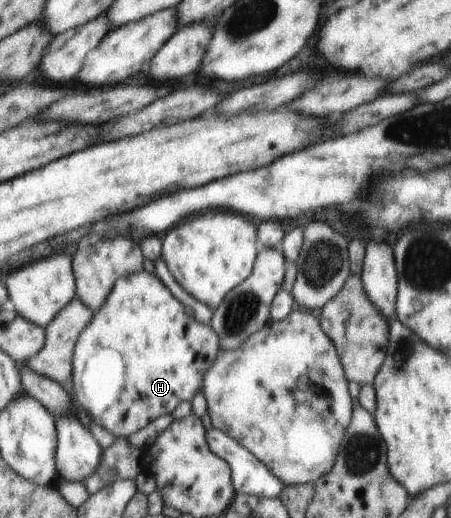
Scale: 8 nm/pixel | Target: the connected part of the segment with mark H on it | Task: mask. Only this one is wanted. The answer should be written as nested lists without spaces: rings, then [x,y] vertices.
[[[139,271],[135,275],[127,275],[127,278],[121,278],[115,283],[115,287],[111,289],[111,293],[107,297],[103,306],[94,312],[91,322],[85,327],[85,330],[79,335],[77,344],[75,345],[73,362],[72,362],[72,381],[73,381],[73,395],[75,397],[76,406],[79,410],[85,410],[87,415],[95,424],[106,429],[116,438],[128,438],[130,435],[145,428],[150,422],[156,418],[172,414],[179,406],[179,403],[192,403],[193,397],[197,391],[202,391],[203,377],[207,371],[211,369],[218,355],[219,339],[215,331],[211,329],[210,325],[203,324],[196,321],[194,317],[189,317],[185,314],[185,306],[173,297],[169,289],[165,287],[161,279],[149,271]]]

